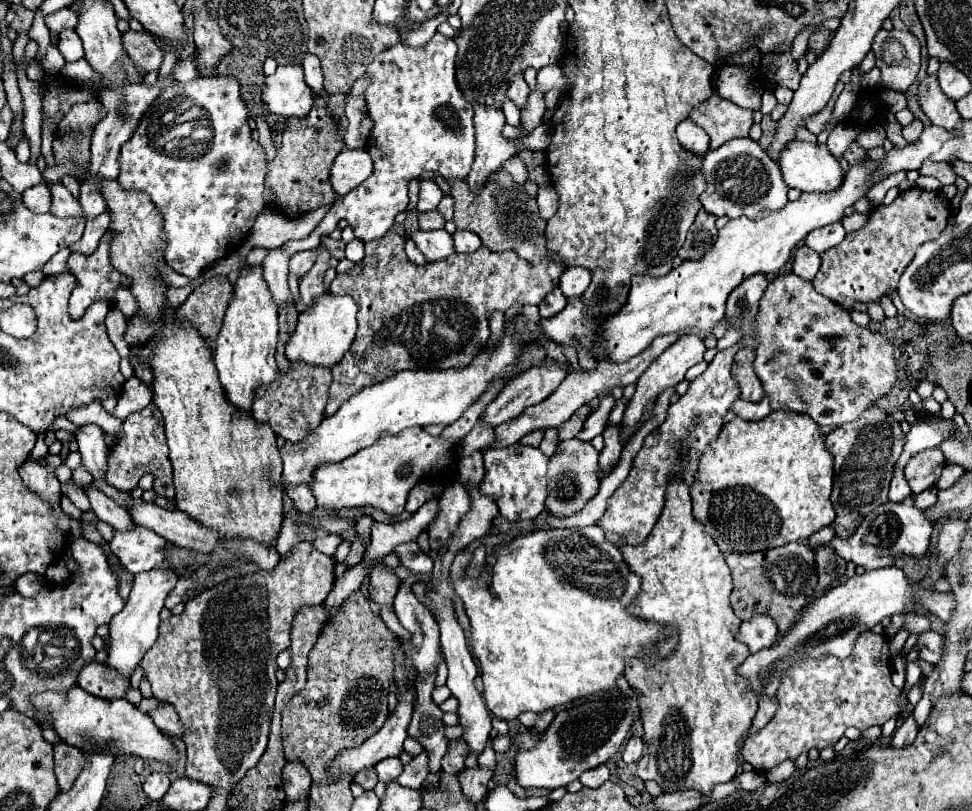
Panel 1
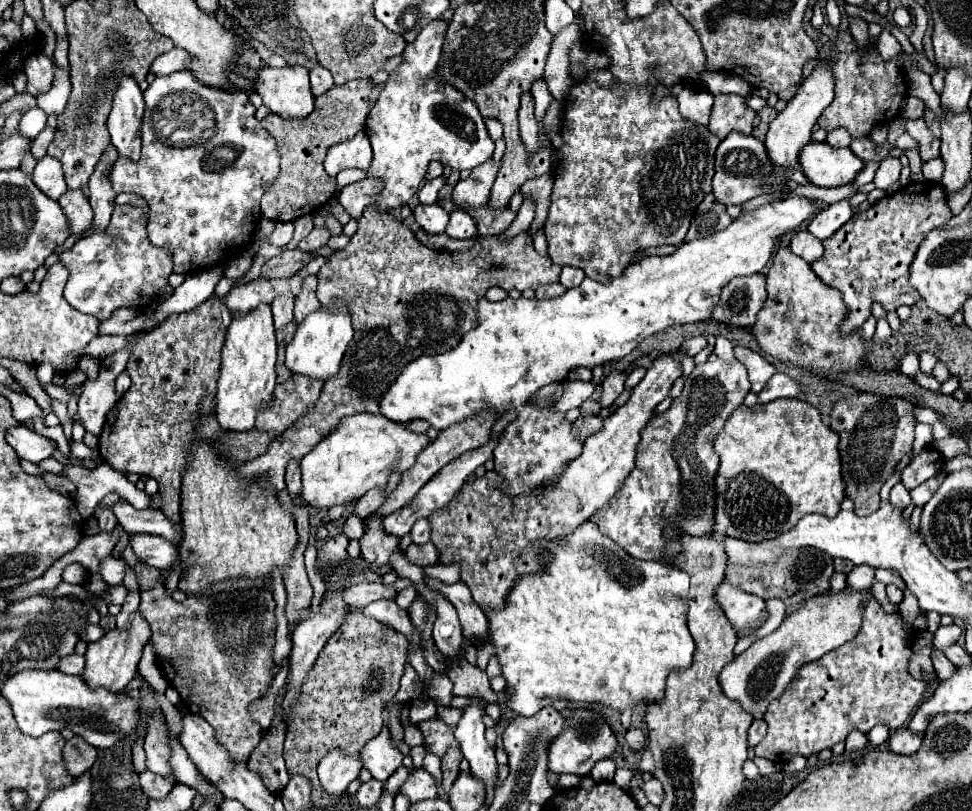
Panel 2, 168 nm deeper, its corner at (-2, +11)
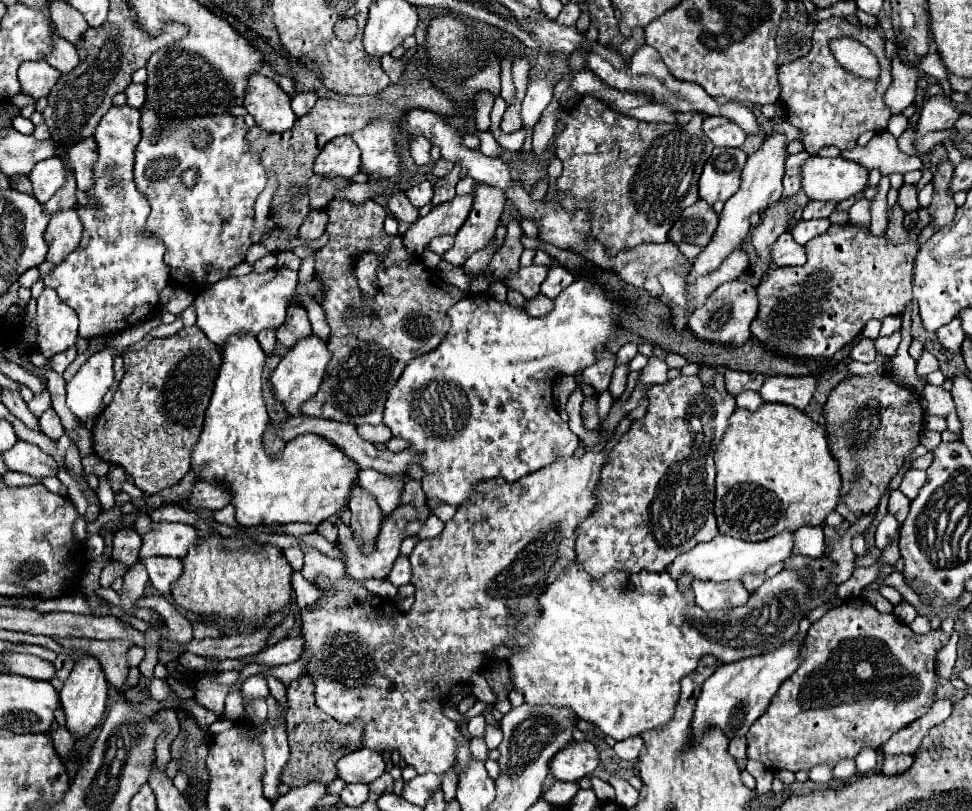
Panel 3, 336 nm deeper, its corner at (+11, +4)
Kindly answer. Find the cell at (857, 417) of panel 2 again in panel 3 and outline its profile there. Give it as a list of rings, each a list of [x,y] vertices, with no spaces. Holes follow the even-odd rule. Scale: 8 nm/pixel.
[[[888,373],[854,375],[854,377],[846,377],[844,381],[840,381],[838,387],[830,393],[824,405],[824,427],[828,433],[830,451],[840,465],[840,475],[842,475],[840,497],[844,499],[846,507],[856,517],[864,517],[880,501],[882,491],[888,487],[890,479],[904,465],[906,455],[918,445],[920,433],[924,429],[924,409],[920,405],[918,393],[896,385]]]

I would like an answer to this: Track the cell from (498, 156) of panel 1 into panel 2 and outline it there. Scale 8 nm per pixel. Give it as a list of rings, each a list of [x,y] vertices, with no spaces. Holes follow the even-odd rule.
[[[493,158],[489,164],[475,168],[469,178],[457,182],[451,194],[451,202],[457,208],[479,208],[487,204],[489,192],[493,186],[493,176],[497,174],[499,166],[501,166],[501,160]]]

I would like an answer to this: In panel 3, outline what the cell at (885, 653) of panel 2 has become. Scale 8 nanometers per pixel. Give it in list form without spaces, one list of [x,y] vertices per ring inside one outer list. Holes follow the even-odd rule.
[[[852,597],[840,607],[830,609],[810,625],[800,667],[782,683],[764,715],[752,723],[746,735],[748,759],[760,761],[772,771],[788,769],[796,773],[800,769],[810,771],[820,763],[834,767],[838,759],[856,757],[862,747],[882,747],[896,731],[928,713],[934,703],[934,661],[946,641],[940,631],[916,635],[892,613],[878,613],[862,597]]]

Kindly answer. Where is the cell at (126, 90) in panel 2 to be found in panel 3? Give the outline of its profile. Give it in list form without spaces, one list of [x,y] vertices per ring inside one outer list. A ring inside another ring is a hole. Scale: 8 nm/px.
[[[128,105],[110,107],[108,113],[100,119],[96,133],[94,133],[98,153],[100,153],[98,161],[94,163],[96,183],[94,183],[92,191],[88,191],[88,195],[94,197],[100,207],[98,209],[88,209],[88,207],[78,209],[80,221],[84,225],[80,243],[78,243],[76,251],[72,251],[64,259],[64,263],[56,265],[54,271],[44,277],[44,285],[52,287],[58,293],[58,297],[76,311],[76,315],[80,319],[80,337],[84,337],[84,339],[106,337],[110,333],[124,331],[124,329],[148,319],[150,317],[148,313],[154,313],[158,309],[158,293],[170,281],[168,265],[162,259],[164,243],[160,243],[158,239],[142,237],[146,219],[150,215],[150,207],[148,207],[148,199],[144,199],[144,195],[138,191],[134,177],[132,177],[134,149],[140,141],[138,121],[140,121],[140,111],[132,109]]]

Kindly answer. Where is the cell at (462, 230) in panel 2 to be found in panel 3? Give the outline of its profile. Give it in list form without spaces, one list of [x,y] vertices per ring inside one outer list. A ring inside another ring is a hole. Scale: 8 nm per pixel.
[[[438,235],[436,239],[432,239],[430,241],[430,251],[434,251],[436,255],[442,255],[444,251],[448,251],[450,247],[452,247],[452,243],[454,243],[454,235]]]

